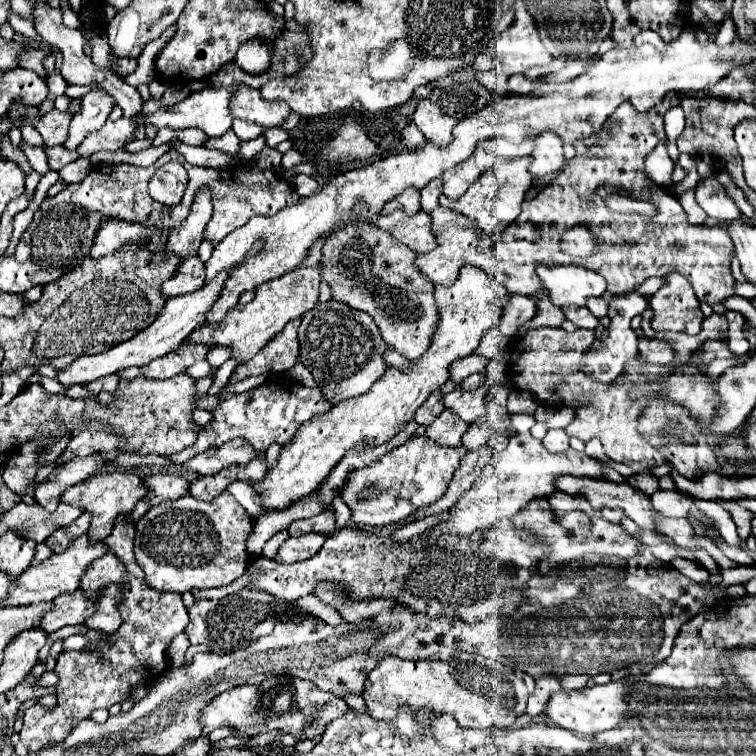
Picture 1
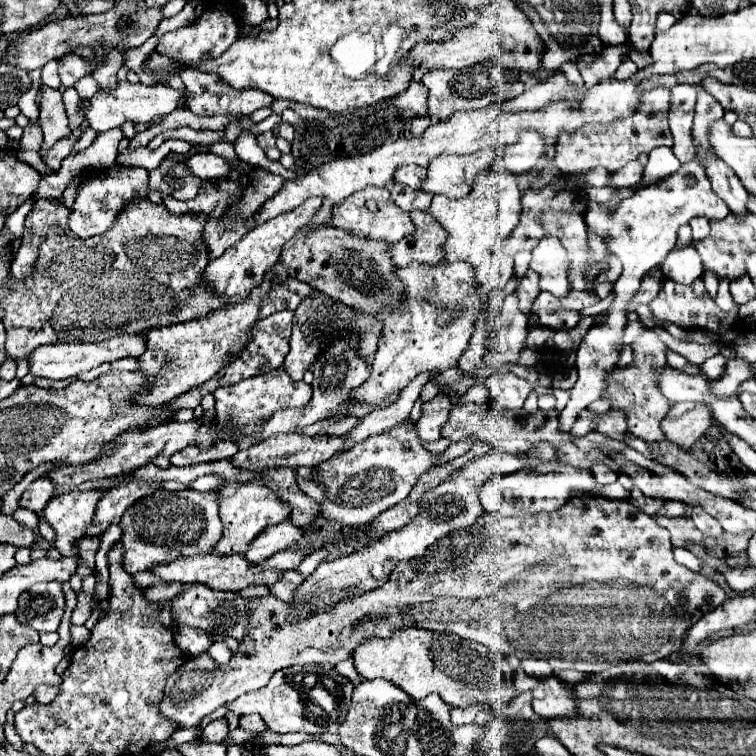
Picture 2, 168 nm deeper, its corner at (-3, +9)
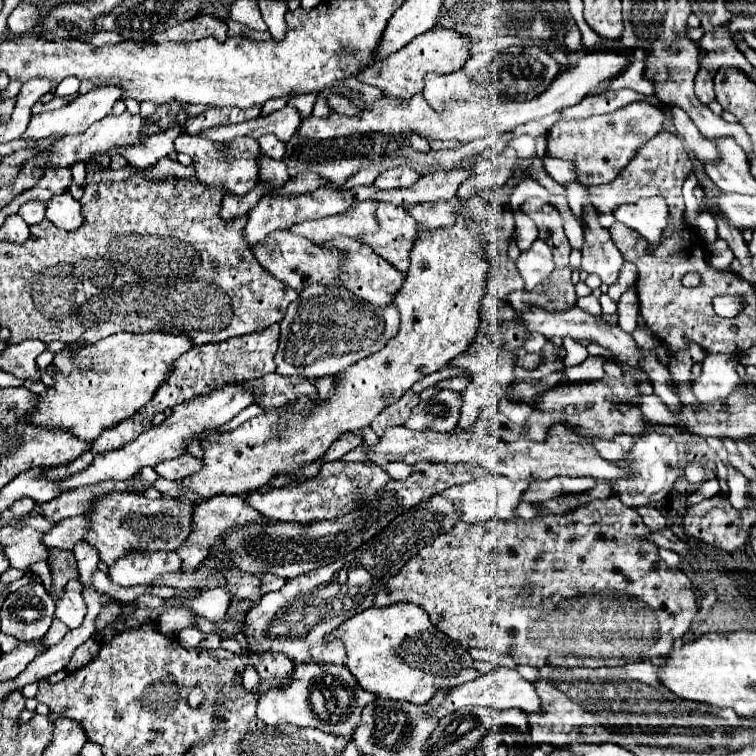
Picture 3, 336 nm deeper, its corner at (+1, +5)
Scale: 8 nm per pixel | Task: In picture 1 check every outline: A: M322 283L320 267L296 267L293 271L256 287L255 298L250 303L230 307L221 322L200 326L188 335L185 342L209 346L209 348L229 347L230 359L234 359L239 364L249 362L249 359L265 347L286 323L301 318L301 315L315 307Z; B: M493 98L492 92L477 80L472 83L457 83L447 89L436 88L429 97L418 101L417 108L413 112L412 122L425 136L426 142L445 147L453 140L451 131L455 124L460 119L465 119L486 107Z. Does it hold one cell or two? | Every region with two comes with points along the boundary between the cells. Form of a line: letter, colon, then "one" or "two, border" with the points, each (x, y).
A: one
B: one

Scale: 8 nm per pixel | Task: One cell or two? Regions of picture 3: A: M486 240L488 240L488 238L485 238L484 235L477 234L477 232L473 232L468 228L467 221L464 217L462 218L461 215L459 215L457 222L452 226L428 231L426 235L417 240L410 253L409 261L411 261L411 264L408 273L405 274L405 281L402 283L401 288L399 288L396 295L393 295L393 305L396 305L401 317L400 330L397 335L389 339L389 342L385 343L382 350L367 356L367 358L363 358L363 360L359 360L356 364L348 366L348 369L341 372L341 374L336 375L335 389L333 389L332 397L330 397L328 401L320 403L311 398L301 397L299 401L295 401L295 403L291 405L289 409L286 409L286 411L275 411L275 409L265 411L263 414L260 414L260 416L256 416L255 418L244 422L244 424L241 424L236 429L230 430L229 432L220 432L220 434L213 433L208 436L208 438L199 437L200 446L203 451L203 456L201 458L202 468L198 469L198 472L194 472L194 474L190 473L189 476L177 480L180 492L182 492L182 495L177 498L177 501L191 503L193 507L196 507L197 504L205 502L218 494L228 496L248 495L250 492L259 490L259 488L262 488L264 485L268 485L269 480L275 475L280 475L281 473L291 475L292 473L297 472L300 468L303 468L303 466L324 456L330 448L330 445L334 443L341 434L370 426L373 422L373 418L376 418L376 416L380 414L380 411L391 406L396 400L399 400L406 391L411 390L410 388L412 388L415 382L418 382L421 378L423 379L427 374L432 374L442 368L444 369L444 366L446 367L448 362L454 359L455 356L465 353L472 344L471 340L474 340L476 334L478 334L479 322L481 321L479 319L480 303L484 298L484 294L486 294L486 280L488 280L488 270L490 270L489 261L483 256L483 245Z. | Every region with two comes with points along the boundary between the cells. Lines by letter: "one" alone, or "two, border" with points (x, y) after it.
A: one

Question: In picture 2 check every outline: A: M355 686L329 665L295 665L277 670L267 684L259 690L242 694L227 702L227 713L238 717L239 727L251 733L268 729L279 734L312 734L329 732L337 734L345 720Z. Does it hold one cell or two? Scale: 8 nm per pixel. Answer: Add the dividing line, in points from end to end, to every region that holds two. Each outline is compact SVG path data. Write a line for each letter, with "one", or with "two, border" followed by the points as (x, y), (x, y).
A: two, border (241, 717), (253, 712), (261, 717), (267, 728)

